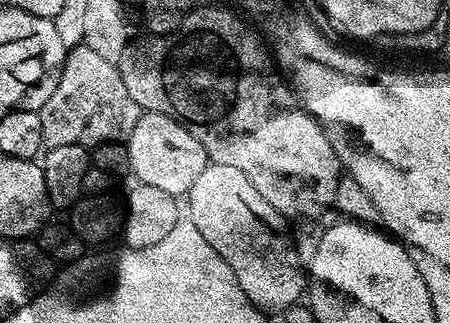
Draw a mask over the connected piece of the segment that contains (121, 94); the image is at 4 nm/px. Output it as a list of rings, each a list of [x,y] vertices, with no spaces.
[[[78,45],[65,53],[58,88],[54,88],[50,100],[42,104],[38,113],[45,147],[78,144],[91,148],[103,142],[127,140],[134,132],[134,124],[138,124],[142,111],[130,97],[119,65],[102,59],[93,49]]]

